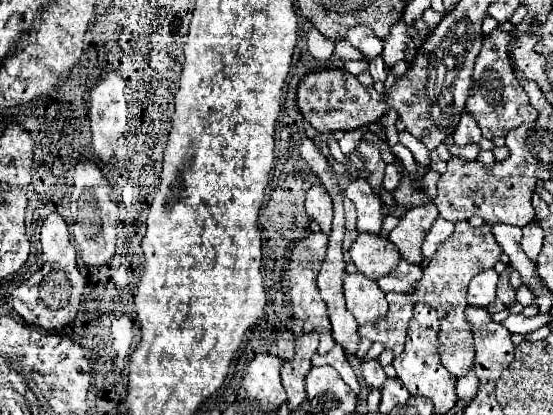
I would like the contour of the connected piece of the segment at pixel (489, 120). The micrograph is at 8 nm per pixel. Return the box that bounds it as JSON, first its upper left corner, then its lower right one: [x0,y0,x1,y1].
[465,26,537,140]

